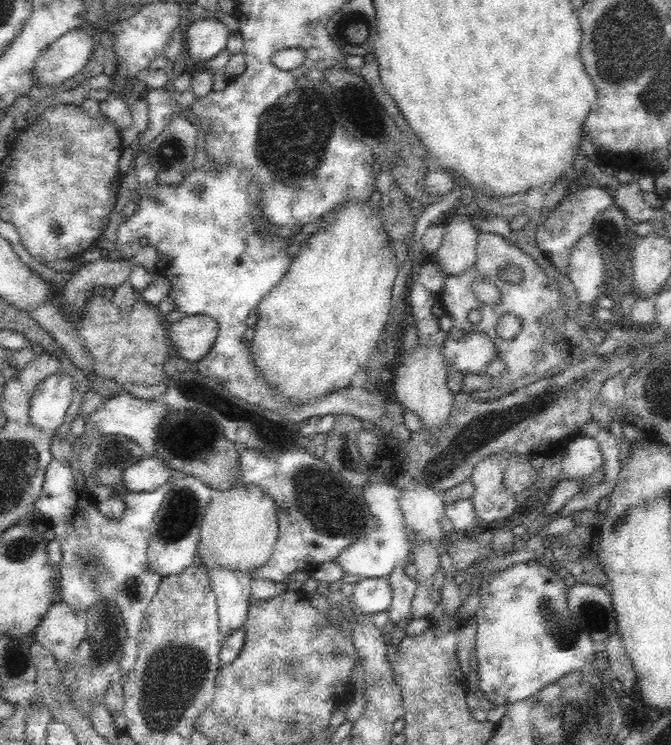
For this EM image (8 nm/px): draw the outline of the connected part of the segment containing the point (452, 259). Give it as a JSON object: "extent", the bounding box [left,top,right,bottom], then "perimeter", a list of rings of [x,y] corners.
{"extent":[432,214,479,274],"perimeter":[[[457,214],[456,218],[450,221],[441,222],[445,224],[446,234],[432,259],[438,263],[444,274],[466,274],[477,260],[479,229],[476,221],[466,215]]]}

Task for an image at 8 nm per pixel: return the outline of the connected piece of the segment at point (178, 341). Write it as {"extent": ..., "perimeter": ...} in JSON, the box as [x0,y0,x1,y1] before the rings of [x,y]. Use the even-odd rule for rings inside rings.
{"extent":[168,315,219,362],"perimeter":[[[182,315],[168,325],[170,345],[177,350],[175,357],[198,362],[212,348],[219,327],[206,315]]]}

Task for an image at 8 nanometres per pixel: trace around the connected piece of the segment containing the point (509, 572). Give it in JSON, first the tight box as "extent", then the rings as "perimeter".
{"extent":[475,557,596,705],"perimeter":[[[536,557],[527,562],[515,563],[512,566],[503,570],[496,570],[484,576],[480,581],[479,588],[479,605],[475,612],[477,622],[477,633],[475,636],[475,650],[478,663],[478,686],[482,690],[481,697],[488,699],[492,704],[511,705],[519,700],[530,698],[536,695],[538,690],[548,687],[549,684],[556,683],[559,678],[568,673],[580,670],[588,662],[592,662],[596,658],[596,651],[592,640],[592,635],[588,632],[581,632],[576,626],[576,621],[570,615],[570,601],[568,601],[569,587],[564,583],[564,576],[559,573],[559,570],[547,565],[542,559]]]}

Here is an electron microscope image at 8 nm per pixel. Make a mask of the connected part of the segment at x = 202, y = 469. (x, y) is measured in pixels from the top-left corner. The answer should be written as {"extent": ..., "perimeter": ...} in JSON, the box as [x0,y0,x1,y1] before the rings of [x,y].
{"extent":[156,410,245,490],"perimeter":[[[172,410],[164,428],[160,428],[156,458],[168,462],[168,467],[179,475],[202,480],[211,489],[227,490],[242,485],[240,457],[245,449],[224,437],[222,426],[210,414],[198,410]]]}

